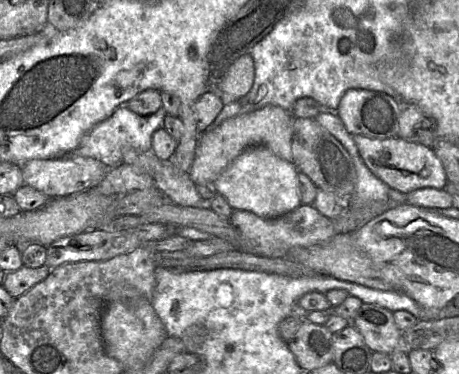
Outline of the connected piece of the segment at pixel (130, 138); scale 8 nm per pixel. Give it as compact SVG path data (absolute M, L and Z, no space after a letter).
M125 105L120 106L109 118L85 134L78 147L68 156L94 158L112 168L122 162L125 148L132 147L138 151L151 151L153 134L157 130L163 129L164 117L167 114L161 107L154 114L141 116L132 112Z

